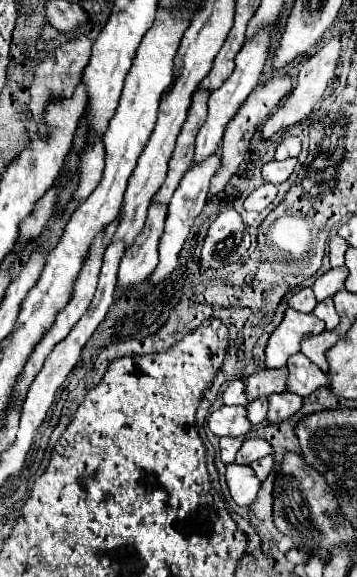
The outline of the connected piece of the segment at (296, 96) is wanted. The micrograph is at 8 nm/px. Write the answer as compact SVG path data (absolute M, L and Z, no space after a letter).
M341 35L333 37L325 47L321 47L313 57L305 59L299 67L299 75L297 75L297 85L295 89L285 97L281 109L277 109L261 127L261 141L269 141L275 133L283 131L289 125L295 125L303 119L307 119L307 115L313 111L313 107L321 101L327 85L331 79L335 79L335 69L337 69L337 59L341 53Z

